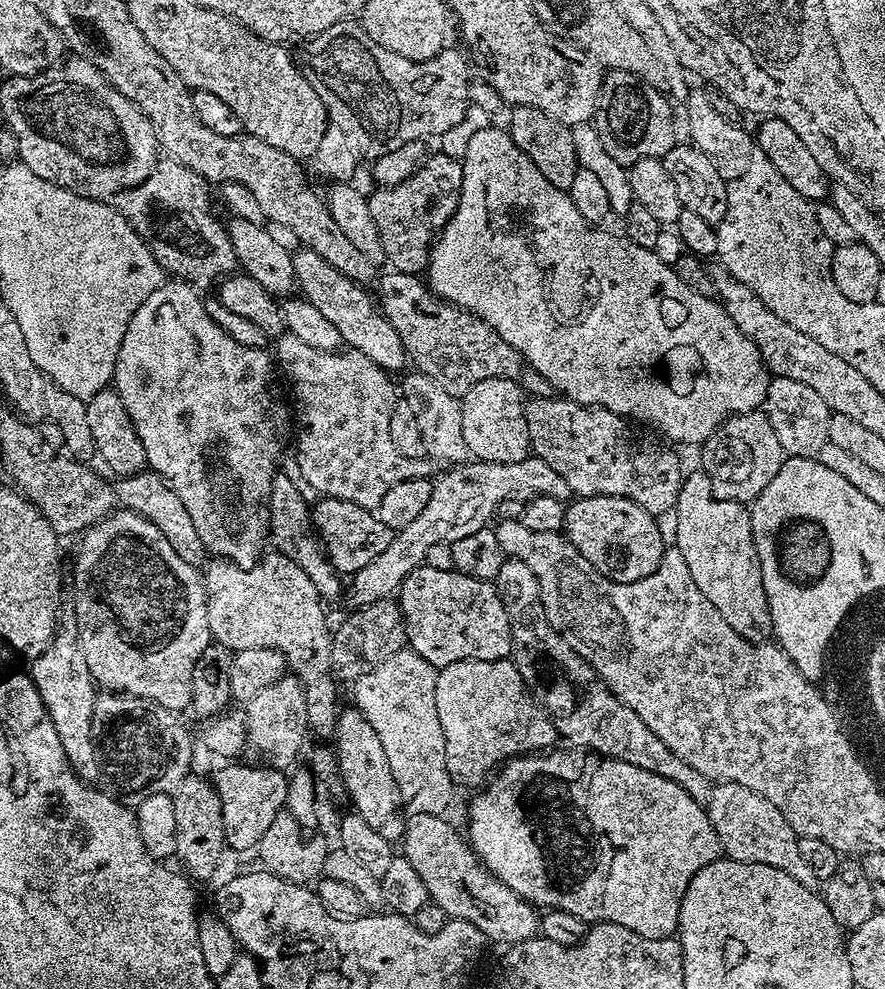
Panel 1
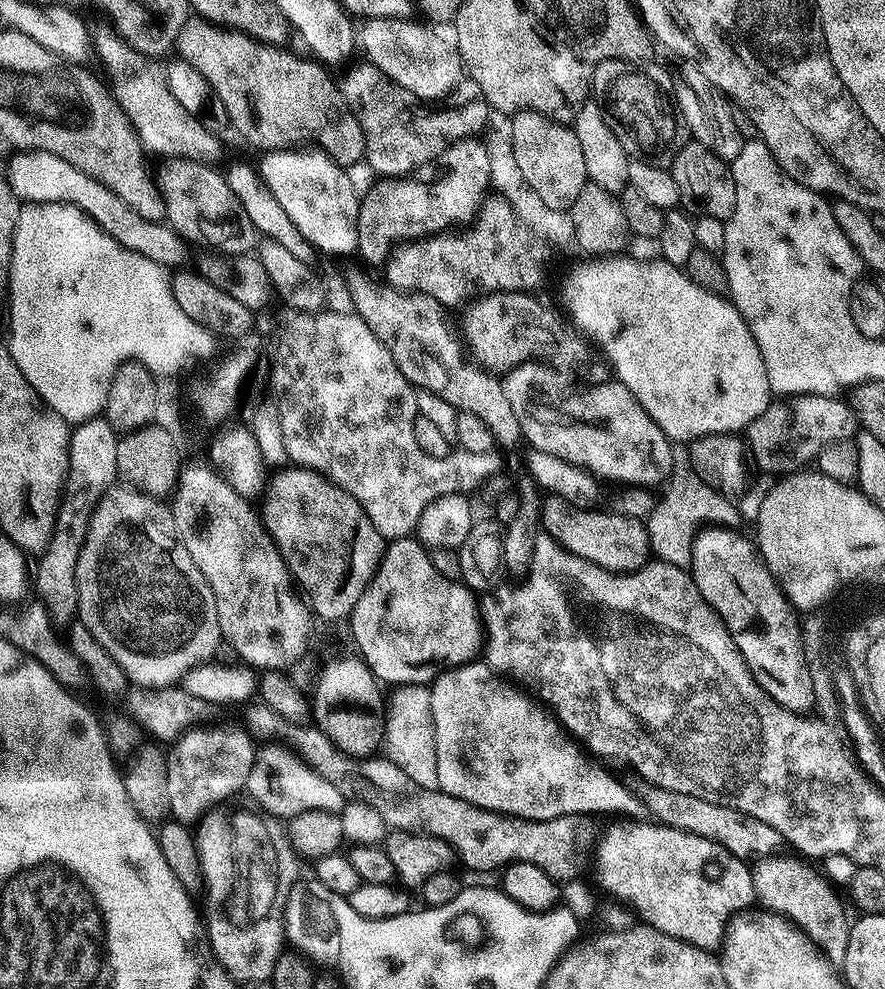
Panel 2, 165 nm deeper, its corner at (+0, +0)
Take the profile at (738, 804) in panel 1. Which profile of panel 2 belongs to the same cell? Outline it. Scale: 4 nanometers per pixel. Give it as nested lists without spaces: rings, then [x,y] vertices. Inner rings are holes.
[[[768,854],[751,865],[756,900],[767,911],[776,912],[801,928],[813,944],[833,962],[846,958],[846,942],[850,919],[844,913],[845,901],[811,868],[807,859],[799,855]]]

